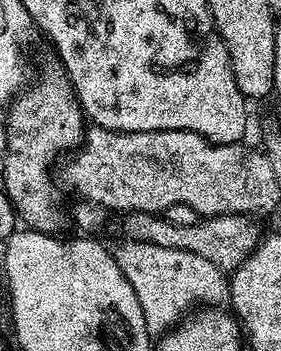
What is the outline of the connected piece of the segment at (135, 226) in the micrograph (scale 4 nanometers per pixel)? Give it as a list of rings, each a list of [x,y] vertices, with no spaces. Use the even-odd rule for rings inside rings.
[[[131,211],[123,214],[123,236],[132,242],[155,243],[158,246],[179,247],[192,253],[200,253],[202,259],[207,259],[210,266],[219,267],[223,273],[233,272],[258,248],[260,234],[253,218],[245,215],[213,215],[210,218],[199,218],[196,225],[177,227],[164,217],[155,217],[148,212]]]

